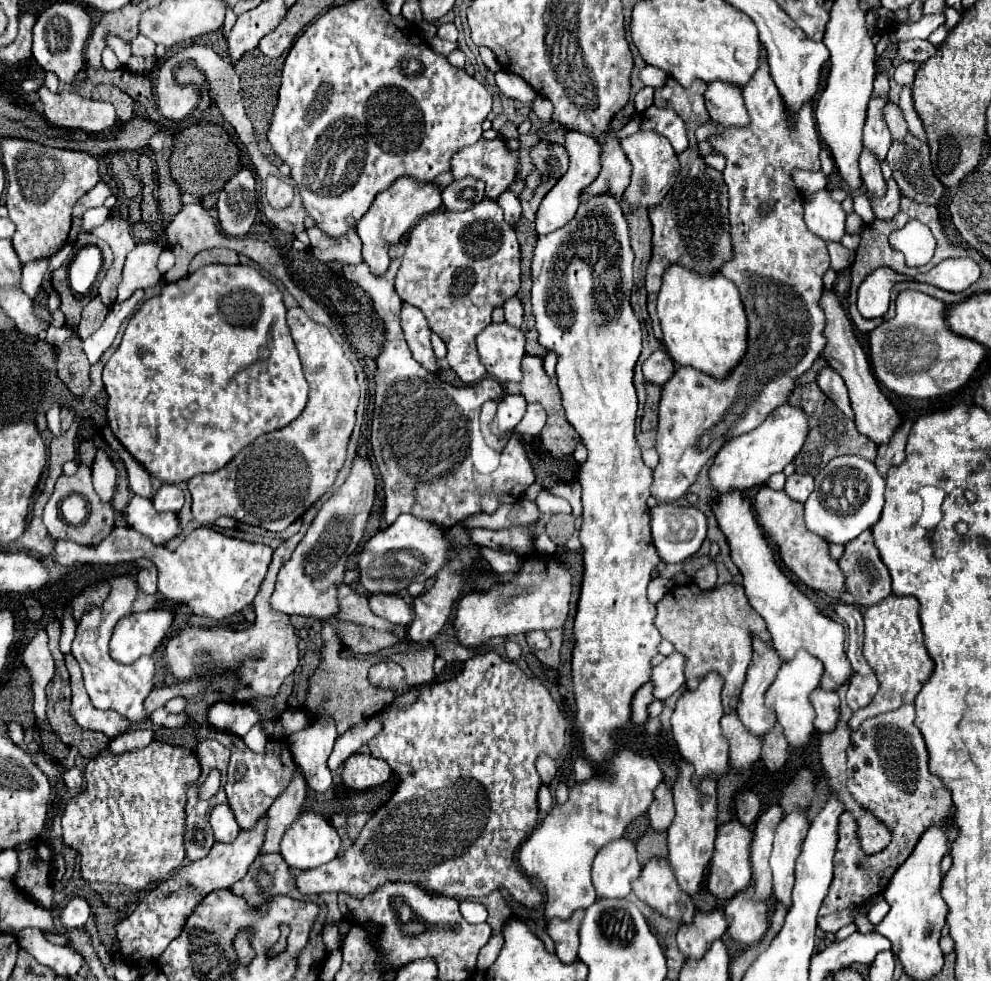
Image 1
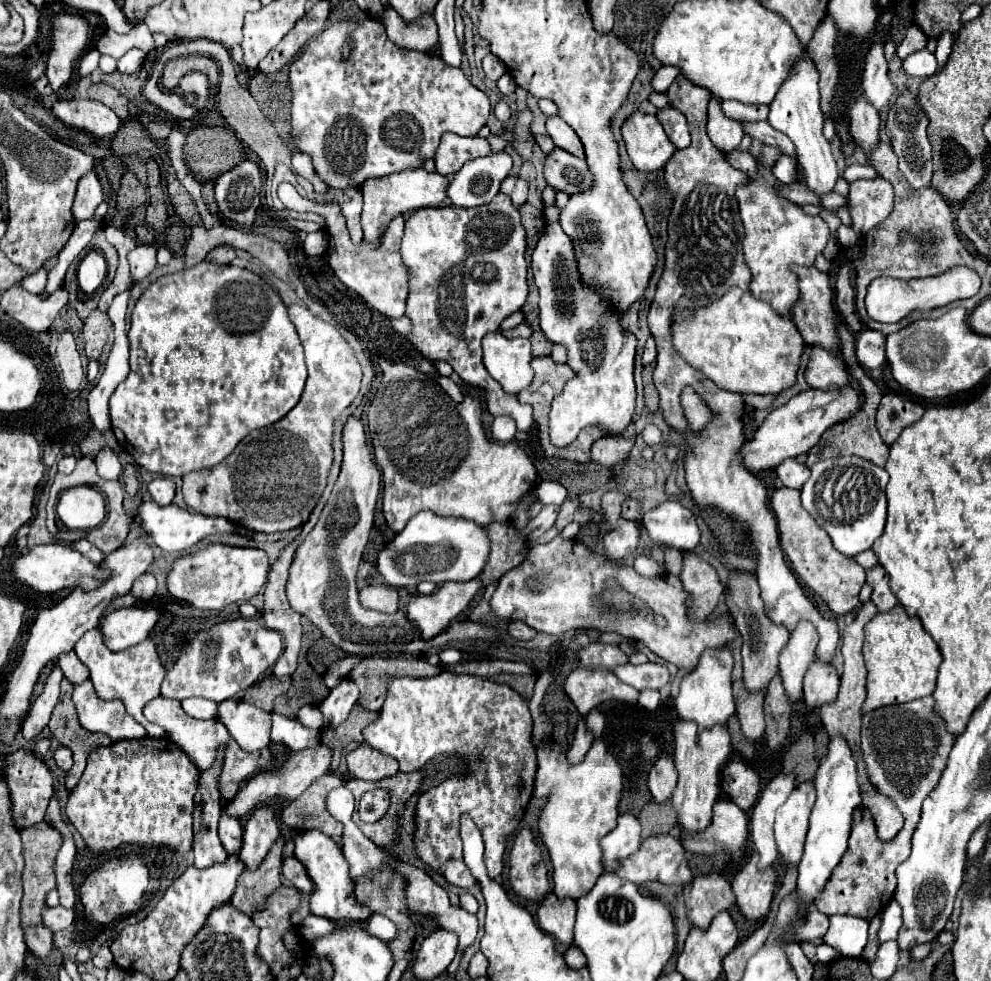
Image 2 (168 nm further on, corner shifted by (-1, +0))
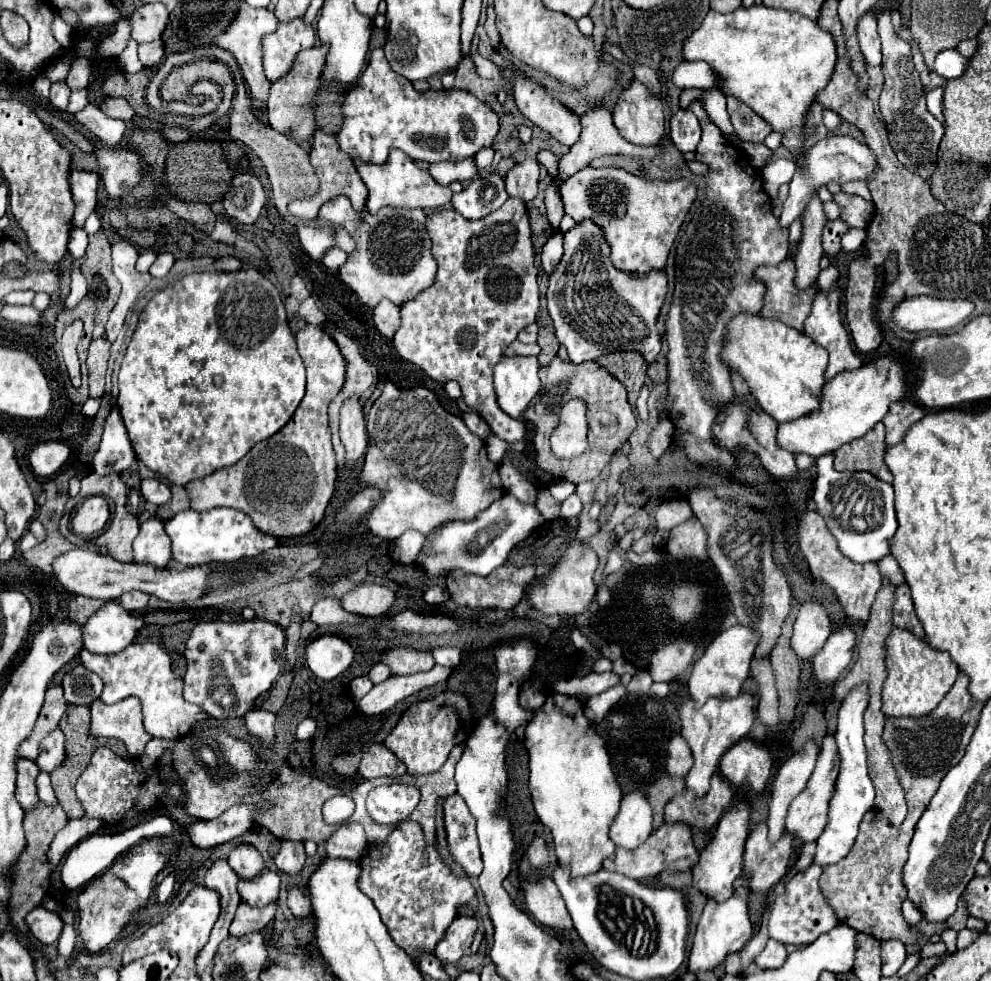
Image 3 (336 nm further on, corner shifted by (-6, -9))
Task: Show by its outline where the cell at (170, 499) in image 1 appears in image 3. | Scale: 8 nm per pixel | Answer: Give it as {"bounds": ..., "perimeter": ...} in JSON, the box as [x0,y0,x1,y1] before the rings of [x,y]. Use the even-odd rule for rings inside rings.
{"bounds":[140,478,170,506],"perimeter":[[[146,478],[146,480],[142,480],[142,482],[140,482],[140,494],[142,494],[148,502],[152,502],[152,504],[156,504],[156,506],[162,506],[162,504],[166,504],[166,502],[170,500],[170,488],[168,488],[164,482],[156,480],[156,478]]]}

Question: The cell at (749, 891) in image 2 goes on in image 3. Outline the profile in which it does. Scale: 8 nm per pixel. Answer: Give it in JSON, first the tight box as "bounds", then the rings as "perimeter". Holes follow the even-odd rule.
{"bounds":[744,822,792,894],"perimeter":[[[760,822],[746,842],[744,874],[750,876],[750,892],[766,894],[786,874],[792,854],[792,836],[784,830],[778,842],[768,840],[768,826]]]}

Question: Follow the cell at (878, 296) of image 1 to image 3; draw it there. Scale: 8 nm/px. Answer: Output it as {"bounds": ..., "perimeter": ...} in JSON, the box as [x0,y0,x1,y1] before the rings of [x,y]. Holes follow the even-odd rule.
{"bounds":[894,298,974,332],"perimeter":[[[910,298],[894,310],[894,320],[910,332],[920,330],[948,330],[972,314],[974,306],[968,300],[940,300],[940,298]]]}

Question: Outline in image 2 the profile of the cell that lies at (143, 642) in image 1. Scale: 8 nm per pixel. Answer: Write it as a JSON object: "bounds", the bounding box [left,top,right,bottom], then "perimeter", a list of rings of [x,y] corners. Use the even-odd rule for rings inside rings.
{"bounds":[99,607,159,651],"perimeter":[[[129,607],[105,615],[99,623],[99,629],[103,631],[105,645],[111,651],[125,651],[149,639],[157,621],[159,621],[159,613],[155,609]]]}

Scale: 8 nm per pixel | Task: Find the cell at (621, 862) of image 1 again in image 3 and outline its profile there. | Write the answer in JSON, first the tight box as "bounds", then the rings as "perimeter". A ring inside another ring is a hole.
{"bounds":[610,792,652,848],"perimeter":[[[628,792],[610,824],[610,838],[616,846],[636,848],[652,832],[652,806],[640,792]]]}

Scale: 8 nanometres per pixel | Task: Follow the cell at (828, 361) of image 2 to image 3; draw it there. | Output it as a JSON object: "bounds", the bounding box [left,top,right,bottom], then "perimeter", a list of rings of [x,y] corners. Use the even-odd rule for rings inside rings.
{"bounds":[804,282,862,380],"perimeter":[[[834,282],[834,286],[832,286],[830,292],[818,290],[818,294],[816,294],[816,298],[812,302],[812,312],[806,318],[806,322],[804,322],[804,334],[810,336],[816,344],[824,346],[830,352],[830,362],[828,362],[828,368],[826,368],[826,380],[834,378],[836,374],[840,374],[844,370],[856,370],[856,368],[862,366],[862,360],[854,352],[854,348],[850,344],[850,338],[846,334],[846,328],[842,324],[840,298],[842,298],[842,286],[840,286],[840,282]]]}

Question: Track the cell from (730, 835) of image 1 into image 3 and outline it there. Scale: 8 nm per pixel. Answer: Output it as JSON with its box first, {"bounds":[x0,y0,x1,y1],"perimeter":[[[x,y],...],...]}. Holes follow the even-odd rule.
{"bounds":[664,774,732,830],"perimeter":[[[714,774],[710,780],[710,790],[702,798],[692,794],[692,790],[684,788],[682,794],[676,794],[664,808],[666,822],[686,822],[688,826],[696,826],[700,830],[714,830],[722,814],[732,806],[732,786]]]}

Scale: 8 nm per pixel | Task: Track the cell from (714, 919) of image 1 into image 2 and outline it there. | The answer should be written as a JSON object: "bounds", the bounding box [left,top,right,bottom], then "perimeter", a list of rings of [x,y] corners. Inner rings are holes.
{"bounds":[683,875,735,931],"perimeter":[[[725,875],[695,877],[691,887],[687,887],[683,895],[691,927],[697,927],[701,931],[711,925],[717,913],[727,911],[735,903],[731,883],[727,881]]]}

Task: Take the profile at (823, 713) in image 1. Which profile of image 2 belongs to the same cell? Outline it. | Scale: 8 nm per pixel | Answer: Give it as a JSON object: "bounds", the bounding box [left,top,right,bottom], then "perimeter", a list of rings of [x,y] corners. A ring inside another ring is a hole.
{"bounds":[803,661,839,709],"perimeter":[[[815,661],[805,673],[803,691],[805,691],[805,705],[809,709],[819,709],[823,705],[833,703],[839,691],[839,677],[835,673],[835,667],[819,665],[819,661]]]}

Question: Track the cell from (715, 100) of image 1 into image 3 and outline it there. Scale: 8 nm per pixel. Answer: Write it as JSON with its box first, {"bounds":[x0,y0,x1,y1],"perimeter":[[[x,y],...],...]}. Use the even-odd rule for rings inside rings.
{"bounds":[780,134,878,228],"perimeter":[[[842,134],[826,136],[824,140],[820,140],[806,152],[806,170],[796,170],[796,174],[790,182],[788,200],[784,202],[784,208],[780,214],[780,228],[790,228],[790,224],[802,214],[804,202],[808,202],[808,198],[814,192],[818,192],[820,186],[828,184],[830,180],[834,180],[838,184],[844,184],[850,180],[868,182],[870,176],[876,172],[876,164],[878,164],[876,156],[866,144],[860,144],[858,140],[854,140],[850,136],[842,136]]]}

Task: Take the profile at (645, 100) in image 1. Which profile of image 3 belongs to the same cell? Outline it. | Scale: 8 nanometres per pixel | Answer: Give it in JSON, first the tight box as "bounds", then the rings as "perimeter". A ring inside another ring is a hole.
{"bounds":[680,90,736,138],"perimeter":[[[684,90],[680,96],[680,108],[688,108],[690,102],[700,102],[710,118],[712,124],[716,124],[716,128],[730,138],[736,138],[736,132],[732,128],[732,122],[728,118],[728,110],[726,110],[726,96],[720,90]]]}

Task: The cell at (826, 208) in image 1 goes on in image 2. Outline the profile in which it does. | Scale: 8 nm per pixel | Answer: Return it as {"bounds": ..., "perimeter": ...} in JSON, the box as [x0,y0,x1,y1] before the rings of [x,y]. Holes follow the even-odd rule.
{"bounds":[769,49,839,201],"perimeter":[[[803,49],[803,53],[797,57],[797,61],[793,63],[793,69],[789,73],[789,77],[783,81],[783,85],[779,87],[779,93],[775,95],[773,103],[771,103],[771,111],[769,111],[769,119],[773,129],[785,133],[797,151],[799,157],[799,165],[803,169],[805,175],[805,185],[823,201],[827,195],[833,193],[835,183],[839,179],[837,167],[835,167],[835,159],[831,155],[831,147],[823,137],[823,123],[825,123],[825,115],[821,111],[821,93],[819,93],[819,69],[815,65],[815,61],[811,59],[809,51]]]}

